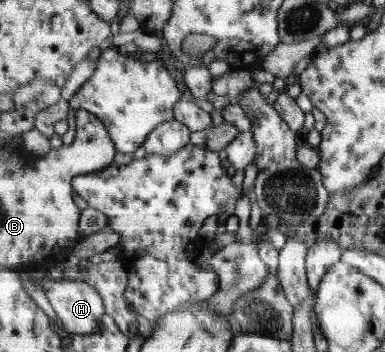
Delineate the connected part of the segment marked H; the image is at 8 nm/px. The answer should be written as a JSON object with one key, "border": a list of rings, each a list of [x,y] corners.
{"border":[[[46,279],[46,293],[65,333],[90,335],[100,330],[106,315],[105,300],[90,282]]]}

